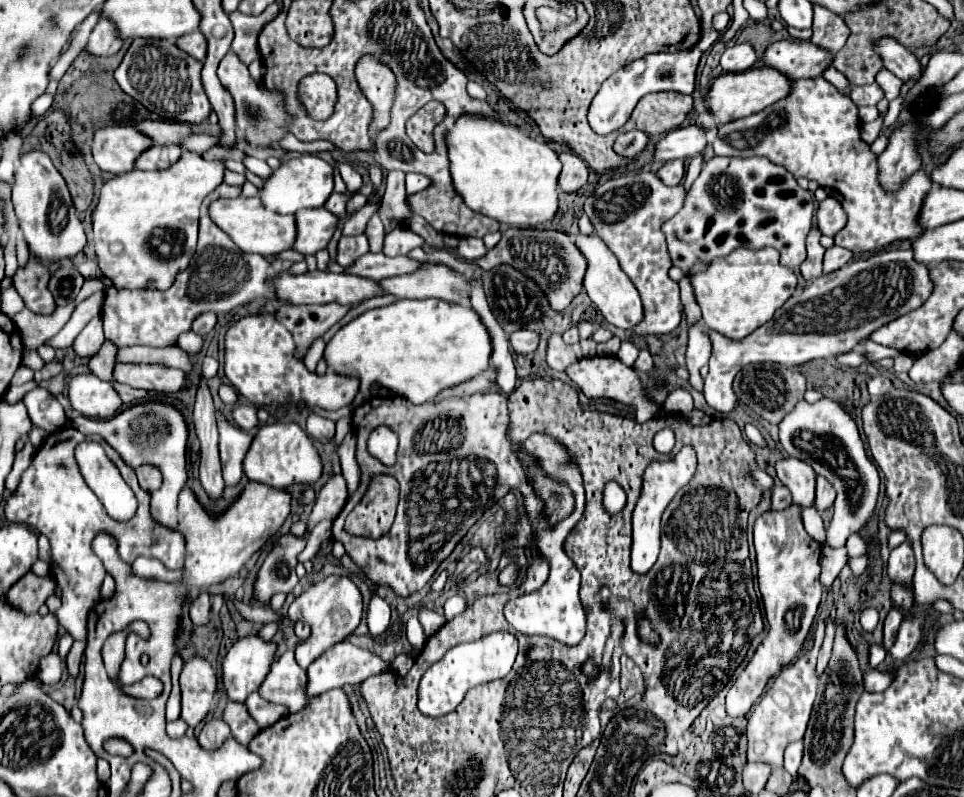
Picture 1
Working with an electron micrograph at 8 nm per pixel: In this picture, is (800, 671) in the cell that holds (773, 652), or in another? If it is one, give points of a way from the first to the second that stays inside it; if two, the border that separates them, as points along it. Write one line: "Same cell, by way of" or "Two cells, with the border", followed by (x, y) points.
Two cells, with the border (771, 682), (775, 676), (780, 674), (780, 671), (785, 666), (795, 662), (802, 652)

